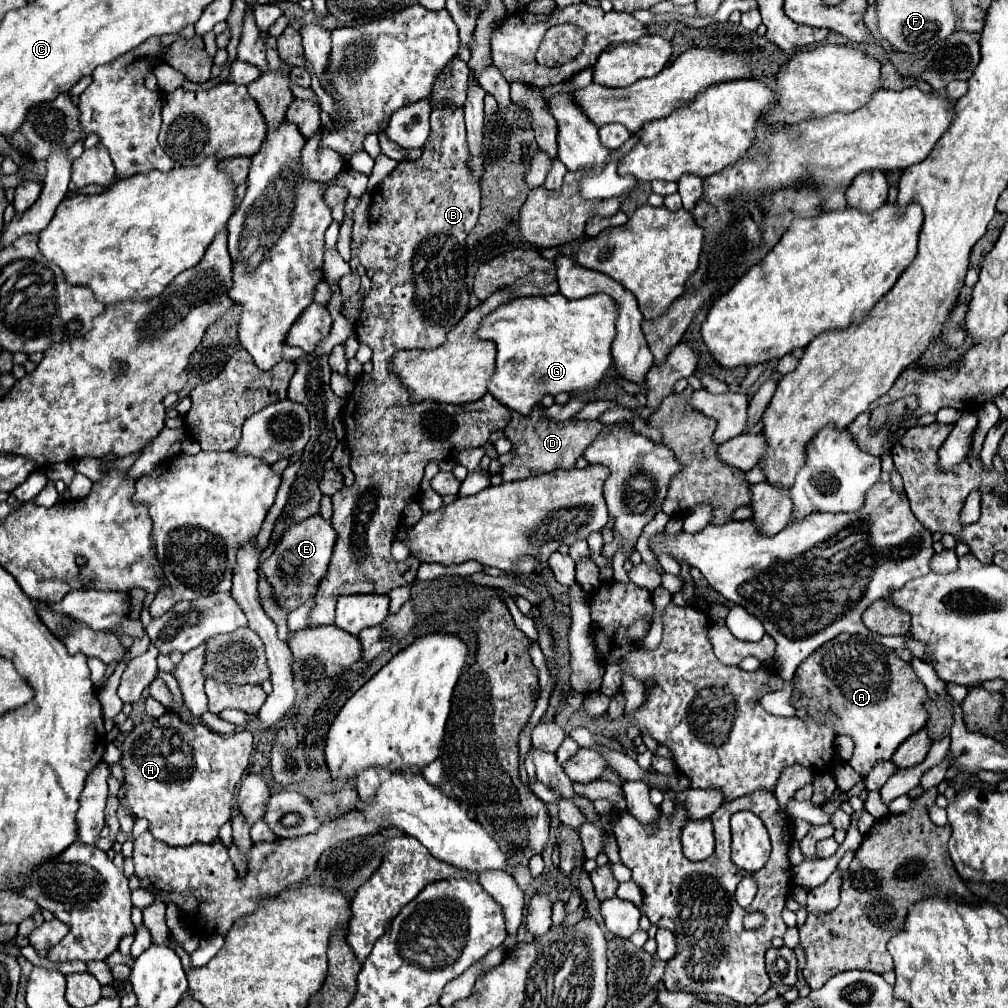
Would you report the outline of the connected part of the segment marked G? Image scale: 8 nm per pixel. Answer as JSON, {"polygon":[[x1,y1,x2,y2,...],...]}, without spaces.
{"polygon":[[561,293,549,297,517,297,503,309,487,315,479,327,483,339,491,339,497,345,497,371,489,381,489,393,505,407,529,415,531,407,539,405,545,395,557,393,581,393,593,391,605,377,613,363,611,343,617,335,615,319,619,317,617,303,609,295,591,295,577,301,563,297]]}

